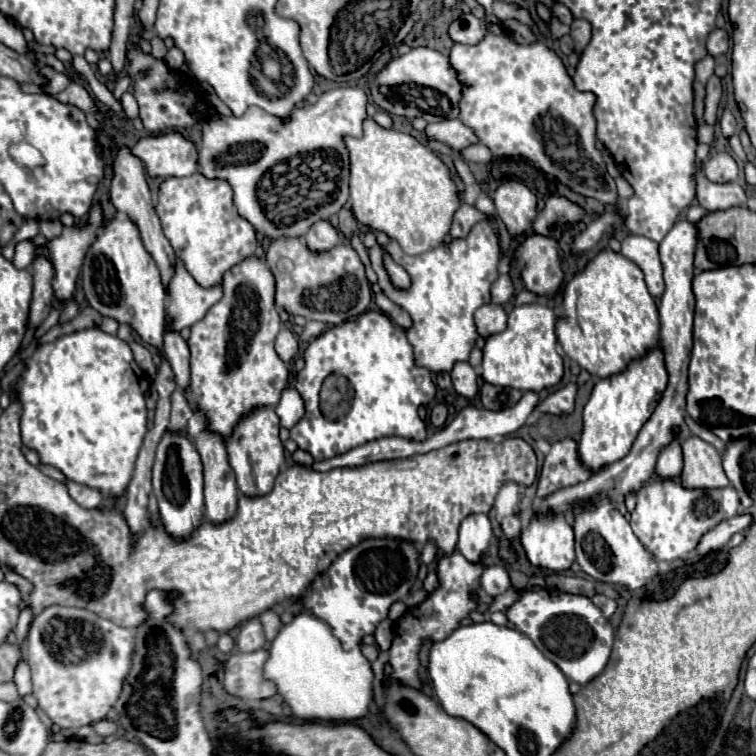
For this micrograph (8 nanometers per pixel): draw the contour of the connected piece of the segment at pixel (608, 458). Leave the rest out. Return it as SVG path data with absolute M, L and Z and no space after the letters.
M653 349L647 353L647 357L633 361L623 373L597 381L583 409L583 431L577 443L577 453L583 467L595 473L605 465L623 459L631 451L639 429L655 411L665 387L667 371L663 365L661 349Z

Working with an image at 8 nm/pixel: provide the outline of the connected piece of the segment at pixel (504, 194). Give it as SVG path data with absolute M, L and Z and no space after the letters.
M507 179L495 189L493 203L507 231L517 237L525 235L537 215L537 197L527 185L515 179Z

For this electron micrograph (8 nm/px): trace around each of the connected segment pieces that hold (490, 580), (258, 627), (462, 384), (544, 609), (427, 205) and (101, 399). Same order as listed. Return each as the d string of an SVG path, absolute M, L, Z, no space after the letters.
M493 563L493 565L487 565L487 569L483 571L483 591L487 595L501 595L505 593L509 587L511 587L511 579L509 579L509 573L505 567Z
M257 617L249 619L241 629L239 629L239 635L237 635L237 647L241 653L251 653L251 651L257 651L265 645L265 633L263 633L263 625Z
M457 363L451 371L451 379L453 379L453 387L459 395L463 395L467 399L473 399L477 395L477 391L479 391L477 373L469 363Z
M557 589L523 591L505 615L517 631L527 635L535 647L565 673L569 681L585 685L595 679L609 661L615 631L609 619L603 617L601 609L583 595L563 593Z
M365 119L363 129L365 135L361 139L345 137L351 159L349 189L351 189L351 211L355 219L371 227L373 231L387 233L391 239L395 239L401 245L401 249L407 255L421 255L439 247L449 235L453 215L461 205L459 189L453 181L449 167L441 161L437 153L433 153L427 145L419 143L411 135L399 133L395 129L383 129L371 119Z
M93 327L47 343L23 361L27 369L15 385L17 397L23 403L23 445L35 449L41 463L57 467L67 479L99 489L107 497L121 497L133 477L135 459L147 433L145 391L149 389L149 379L137 367L129 345L115 335Z

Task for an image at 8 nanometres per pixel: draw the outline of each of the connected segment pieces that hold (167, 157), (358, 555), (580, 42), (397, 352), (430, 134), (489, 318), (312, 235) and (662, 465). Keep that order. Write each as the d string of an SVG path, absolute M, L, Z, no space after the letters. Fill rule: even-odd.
M167 131L167 133L143 137L133 147L133 153L143 161L145 169L151 177L189 177L199 169L197 145L179 131Z
M369 539L347 549L311 587L311 597L303 605L323 619L343 649L353 649L365 635L373 635L379 621L387 619L389 607L403 599L417 579L419 549L409 541Z
M575 19L571 23L571 37L575 39L575 51L581 53L591 39L591 23L585 19Z
M367 311L353 321L347 321L343 325L337 325L337 327L321 333L317 339L313 339L309 343L303 357L305 357L305 369L297 373L295 387L305 401L305 415L291 429L291 439L299 445L299 449L311 453L315 461L337 457L353 447L359 447L363 443L383 439L383 437L403 437L403 439L411 439L411 441L423 441L427 437L427 425L419 417L419 407L433 401L437 387L431 381L433 379L431 373L427 369L415 365L413 347L405 337L405 329L401 329L393 321L389 321L389 317L385 313ZM329 375L347 377L355 389L355 399L353 399L353 407L349 411L349 415L343 421L335 421L335 423L329 423L319 411L319 391L321 391L325 377L329 377Z
M459 119L429 123L425 127L425 135L427 135L427 139L439 141L447 147L453 147L455 151L461 151L463 147L477 143L477 137L473 135L473 131L469 131L469 127L465 127Z
M483 305L475 311L475 325L477 325L477 333L487 339L495 333L501 333L505 329L505 309L501 305Z
M329 221L325 223L315 223L309 233L305 235L305 245L313 251L313 253L325 253L333 247L337 247L341 243L337 231L333 229L333 225Z
M673 441L663 453L659 455L655 467L655 473L663 479L677 477L683 469L683 455L681 455L681 445L679 441Z

